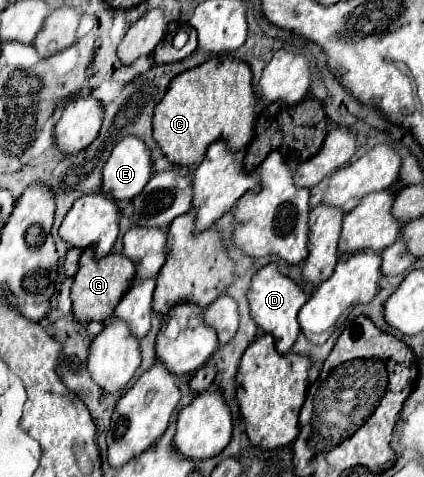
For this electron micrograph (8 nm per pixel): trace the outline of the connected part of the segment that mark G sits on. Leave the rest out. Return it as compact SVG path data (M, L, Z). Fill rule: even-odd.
M86 248L80 256L80 266L72 284L72 302L74 302L74 318L80 322L104 322L114 314L116 304L124 296L124 292L132 286L136 276L136 266L122 254L108 254L104 258L96 258L92 248Z

